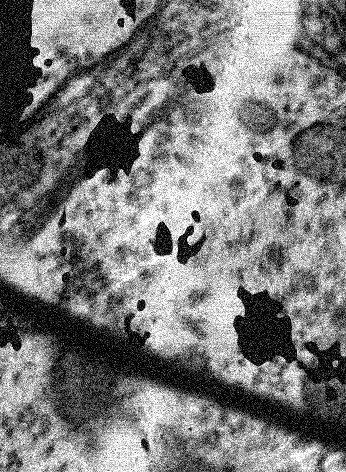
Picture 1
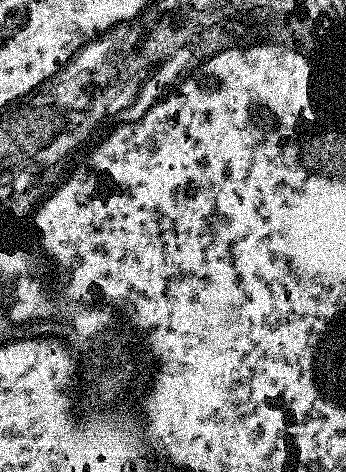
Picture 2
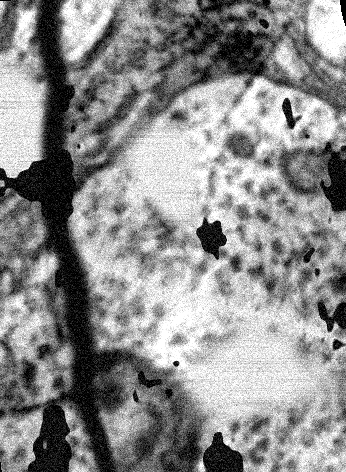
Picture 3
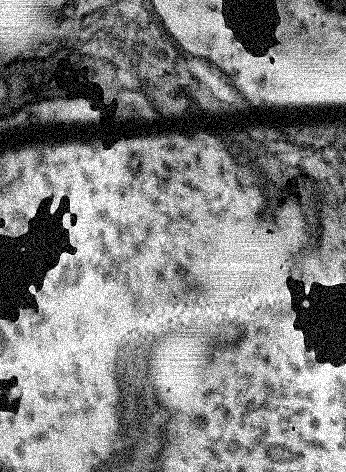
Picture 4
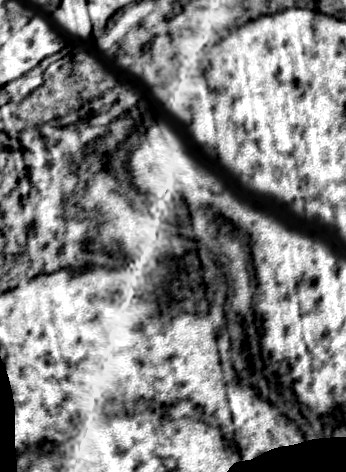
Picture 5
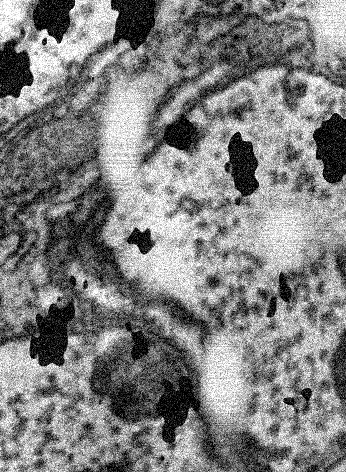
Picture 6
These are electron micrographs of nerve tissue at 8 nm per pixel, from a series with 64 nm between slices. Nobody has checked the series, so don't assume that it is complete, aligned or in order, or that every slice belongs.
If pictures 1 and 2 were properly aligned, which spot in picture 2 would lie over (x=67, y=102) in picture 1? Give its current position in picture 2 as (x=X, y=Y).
(x=77, y=72)

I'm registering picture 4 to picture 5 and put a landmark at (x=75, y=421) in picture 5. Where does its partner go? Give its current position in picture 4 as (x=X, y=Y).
(x=288, y=455)

